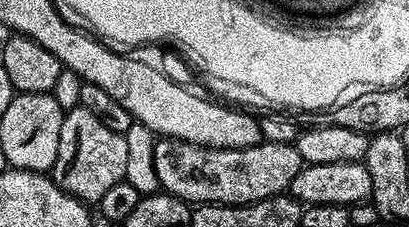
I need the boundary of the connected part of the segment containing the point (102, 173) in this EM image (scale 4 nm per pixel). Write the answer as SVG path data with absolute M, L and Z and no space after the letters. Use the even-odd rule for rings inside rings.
M81 105L63 114L57 157L50 171L62 191L88 205L99 204L108 189L125 180L127 165L128 145L125 135L108 129L94 113Z

